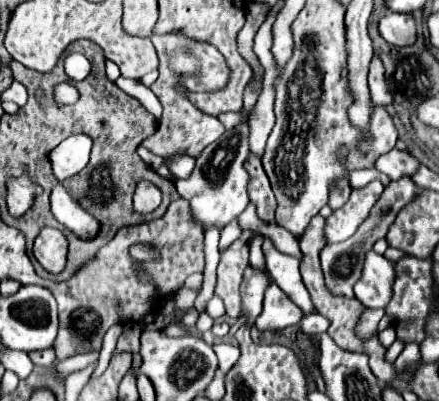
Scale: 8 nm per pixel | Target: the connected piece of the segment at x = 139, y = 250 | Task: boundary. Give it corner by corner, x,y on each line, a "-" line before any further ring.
133,245
131,247
131,255
135,257
135,259
141,259
141,261
153,261
153,259
157,259
159,255
157,255
157,251
153,251
149,245

